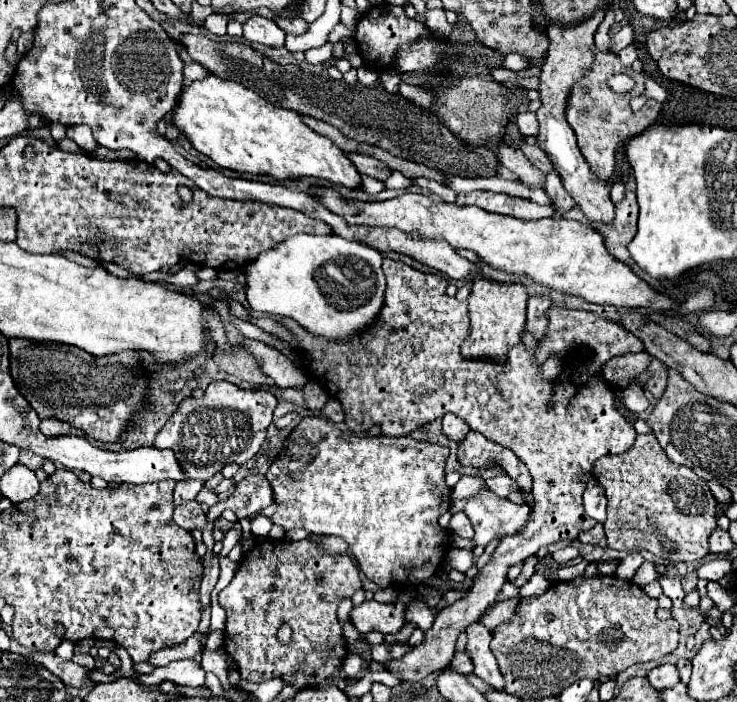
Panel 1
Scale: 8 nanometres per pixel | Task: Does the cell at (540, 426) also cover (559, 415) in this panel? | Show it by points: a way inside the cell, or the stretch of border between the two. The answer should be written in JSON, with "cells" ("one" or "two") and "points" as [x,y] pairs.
{"cells":"one","points":[[551,420]]}

